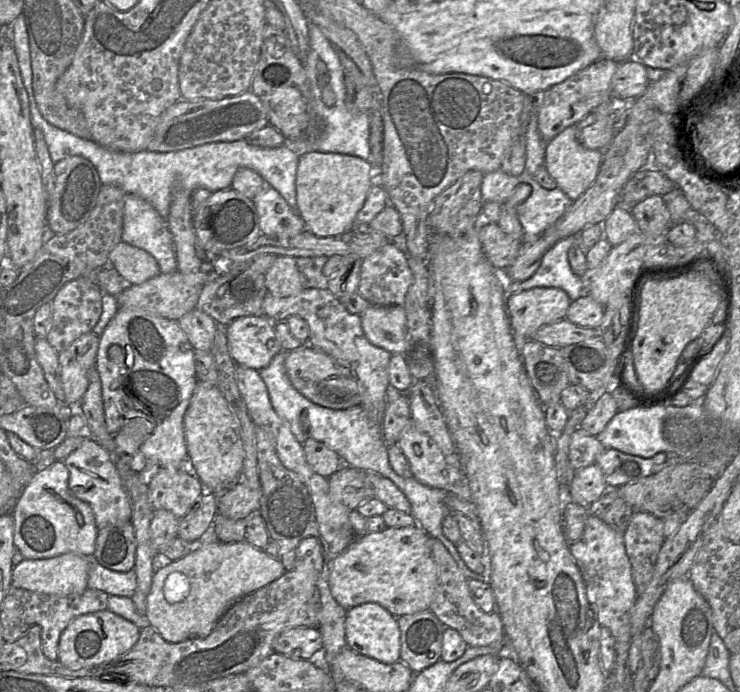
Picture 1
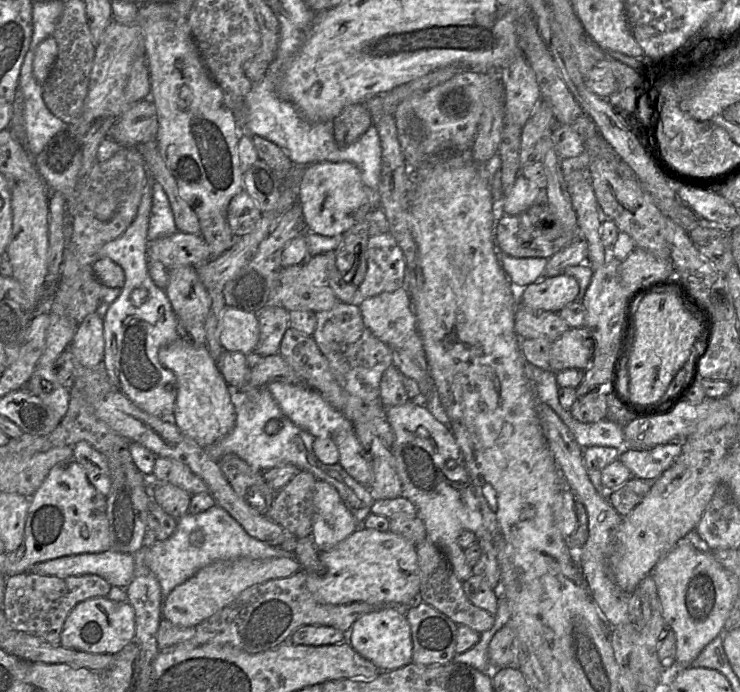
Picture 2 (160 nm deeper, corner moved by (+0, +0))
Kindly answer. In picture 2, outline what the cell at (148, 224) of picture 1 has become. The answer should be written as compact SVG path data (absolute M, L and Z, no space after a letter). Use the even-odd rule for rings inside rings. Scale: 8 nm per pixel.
M160 183L152 184L152 208L147 232L148 241L171 235L178 231L166 192Z

